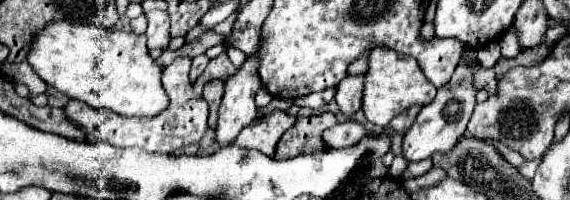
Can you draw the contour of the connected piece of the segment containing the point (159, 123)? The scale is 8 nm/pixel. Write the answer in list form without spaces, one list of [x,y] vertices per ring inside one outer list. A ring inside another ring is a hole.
[[[180,56],[170,66],[164,68],[162,84],[170,96],[170,106],[158,116],[122,116],[116,112],[106,112],[106,108],[94,110],[88,104],[82,104],[80,100],[70,100],[64,106],[66,116],[70,122],[78,124],[78,128],[82,128],[86,132],[86,142],[98,142],[98,138],[100,138],[100,140],[120,146],[120,148],[142,148],[144,152],[162,152],[162,154],[174,154],[176,150],[180,150],[188,144],[198,144],[208,130],[208,126],[206,126],[208,104],[206,104],[206,100],[196,98],[192,92],[192,84],[188,80],[190,62],[192,62],[190,58]]]

